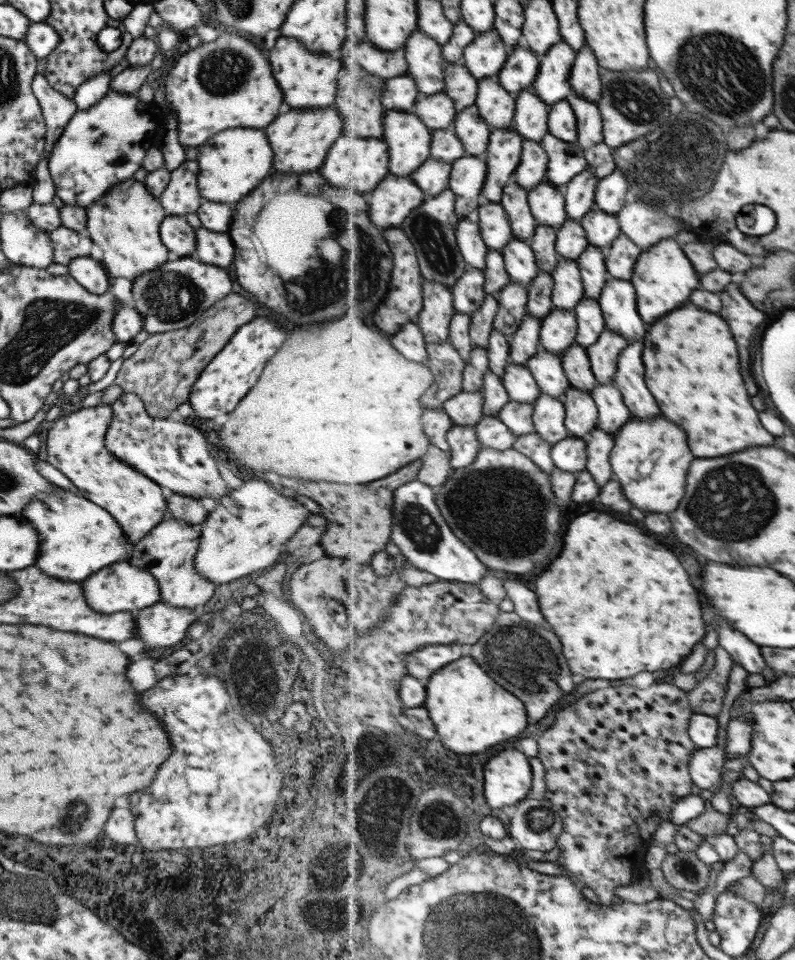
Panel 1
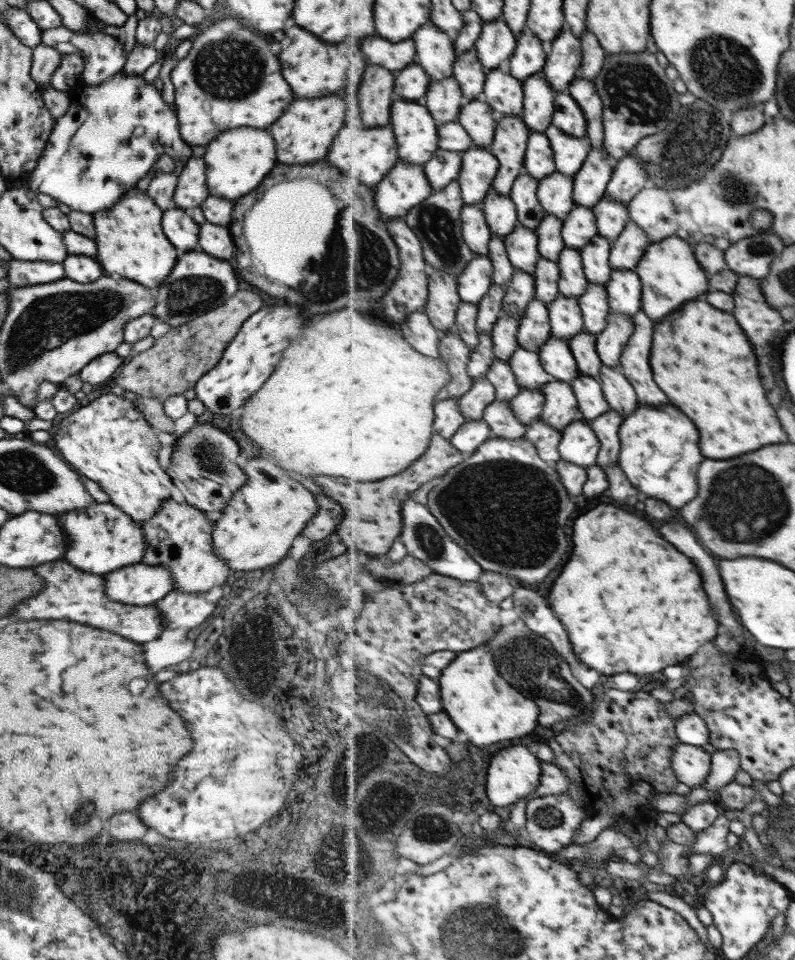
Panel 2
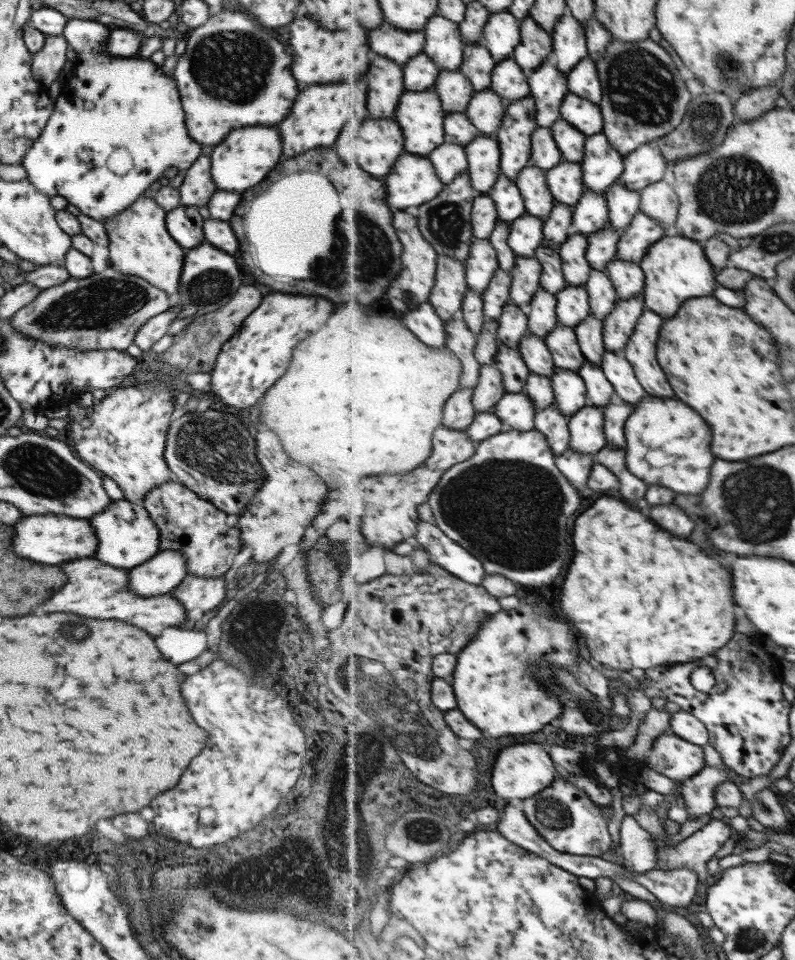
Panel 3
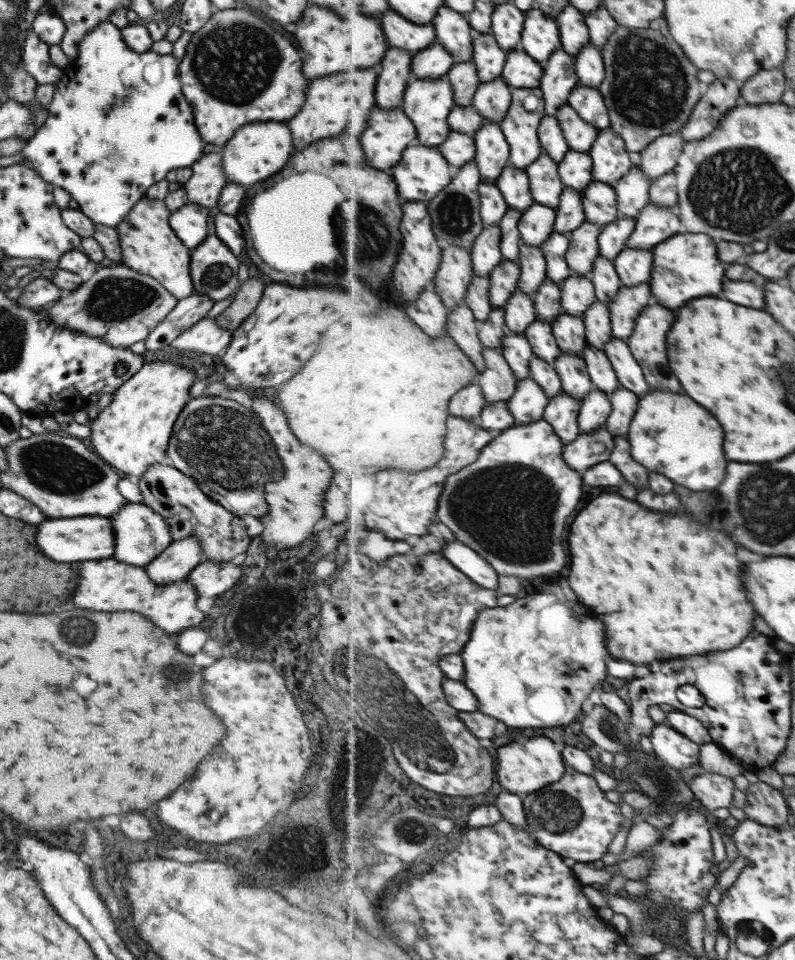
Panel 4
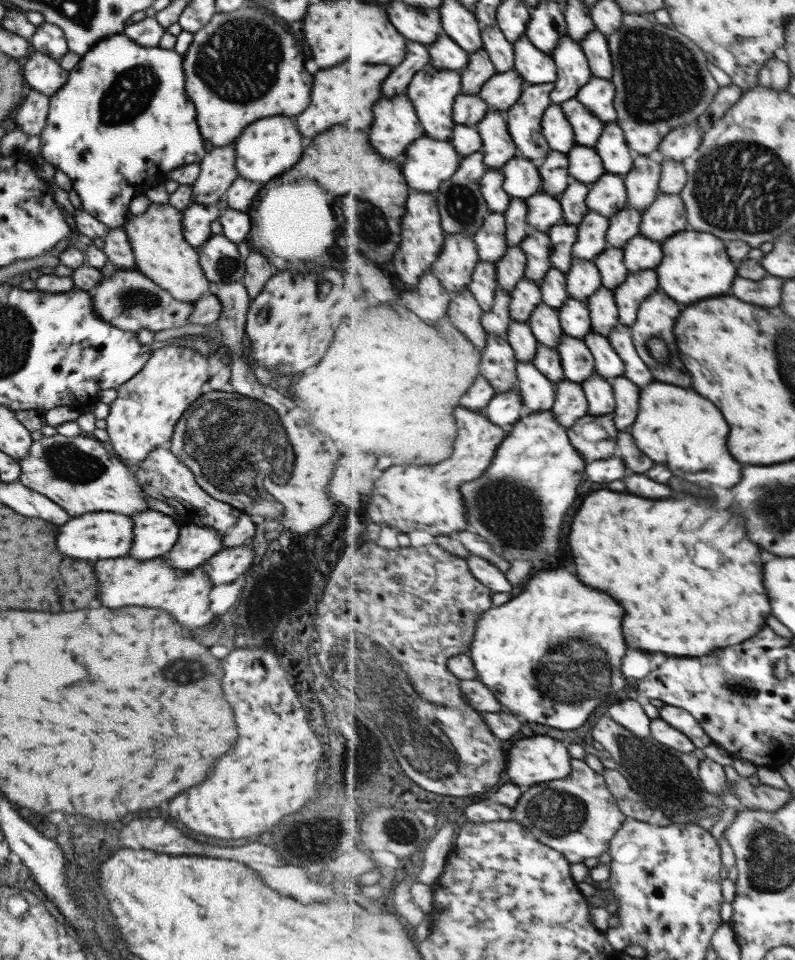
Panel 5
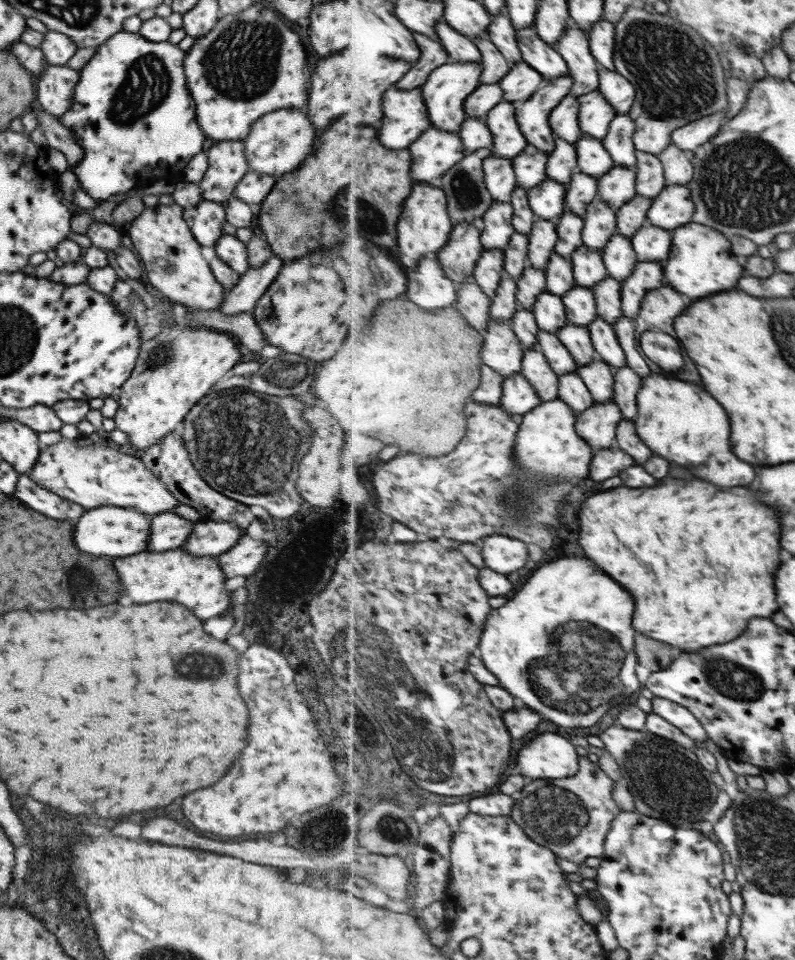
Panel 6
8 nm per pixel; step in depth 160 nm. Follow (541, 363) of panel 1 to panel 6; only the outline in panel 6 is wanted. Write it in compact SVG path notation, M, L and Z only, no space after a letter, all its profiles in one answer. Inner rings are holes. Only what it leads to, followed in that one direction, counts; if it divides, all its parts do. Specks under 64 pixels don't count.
M575 285L563 296L569 323L588 326L598 316L598 302L594 291L581 285Z

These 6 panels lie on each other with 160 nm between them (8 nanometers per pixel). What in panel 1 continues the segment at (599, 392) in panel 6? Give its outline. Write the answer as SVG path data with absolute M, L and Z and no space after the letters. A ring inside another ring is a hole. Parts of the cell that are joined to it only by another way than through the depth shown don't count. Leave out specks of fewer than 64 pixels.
M570 436L552 446L551 455L557 468L579 474L588 468L588 440Z

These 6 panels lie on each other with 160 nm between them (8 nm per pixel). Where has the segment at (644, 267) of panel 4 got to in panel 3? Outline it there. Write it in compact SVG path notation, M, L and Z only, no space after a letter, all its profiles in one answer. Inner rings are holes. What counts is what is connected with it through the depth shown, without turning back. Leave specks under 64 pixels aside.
M615 258L608 264L607 273L615 285L619 299L630 300L631 297L643 296L646 274L639 263Z

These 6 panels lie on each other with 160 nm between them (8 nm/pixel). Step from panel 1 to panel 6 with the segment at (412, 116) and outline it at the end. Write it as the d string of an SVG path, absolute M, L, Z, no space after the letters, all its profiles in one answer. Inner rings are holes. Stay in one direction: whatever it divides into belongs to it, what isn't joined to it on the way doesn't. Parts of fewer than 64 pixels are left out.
M451 61L439 66L437 70L431 73L421 90L423 90L423 97L426 98L430 119L435 128L450 133L460 132L462 124L469 117L465 110L466 98L469 98L479 89L483 69L481 63Z

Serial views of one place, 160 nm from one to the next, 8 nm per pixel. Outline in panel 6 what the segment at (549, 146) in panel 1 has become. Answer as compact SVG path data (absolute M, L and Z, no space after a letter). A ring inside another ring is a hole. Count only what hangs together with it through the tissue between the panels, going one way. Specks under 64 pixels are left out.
M599 91L582 95L579 122L585 135L603 140L609 132L610 124L616 118L616 108Z

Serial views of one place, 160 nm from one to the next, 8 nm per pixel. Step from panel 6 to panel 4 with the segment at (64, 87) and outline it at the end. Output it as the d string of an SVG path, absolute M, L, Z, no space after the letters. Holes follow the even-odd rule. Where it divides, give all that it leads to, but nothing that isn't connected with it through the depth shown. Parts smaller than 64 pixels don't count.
M27 31L20 53L22 67L37 85L56 86L62 81L62 69L50 63L48 45L41 42L33 31Z

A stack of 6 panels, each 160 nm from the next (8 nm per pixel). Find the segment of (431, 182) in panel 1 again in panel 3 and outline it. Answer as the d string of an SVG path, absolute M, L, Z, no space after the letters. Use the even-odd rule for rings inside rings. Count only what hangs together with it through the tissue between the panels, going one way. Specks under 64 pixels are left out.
M445 142L429 153L428 157L434 162L439 178L445 184L451 184L470 167L466 146L462 144Z

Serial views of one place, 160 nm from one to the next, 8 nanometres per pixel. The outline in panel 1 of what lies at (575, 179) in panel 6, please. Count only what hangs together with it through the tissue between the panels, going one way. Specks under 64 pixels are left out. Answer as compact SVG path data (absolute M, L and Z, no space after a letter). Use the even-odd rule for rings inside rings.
M539 224L535 236L529 240L530 245L538 258L540 270L551 274L556 269L560 257L556 245L557 234L557 229Z

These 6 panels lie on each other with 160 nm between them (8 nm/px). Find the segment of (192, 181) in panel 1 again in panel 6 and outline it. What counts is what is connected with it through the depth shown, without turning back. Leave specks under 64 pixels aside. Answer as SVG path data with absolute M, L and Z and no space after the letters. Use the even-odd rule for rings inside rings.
M216 141L205 151L207 168L198 182L203 201L221 203L233 196L235 185L249 170L243 141Z

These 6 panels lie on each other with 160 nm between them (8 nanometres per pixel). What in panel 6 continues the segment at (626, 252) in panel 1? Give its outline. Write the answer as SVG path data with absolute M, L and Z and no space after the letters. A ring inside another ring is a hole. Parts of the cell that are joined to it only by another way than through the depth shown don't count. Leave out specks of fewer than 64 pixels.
M666 185L647 213L653 226L674 232L694 220L696 204L687 185Z

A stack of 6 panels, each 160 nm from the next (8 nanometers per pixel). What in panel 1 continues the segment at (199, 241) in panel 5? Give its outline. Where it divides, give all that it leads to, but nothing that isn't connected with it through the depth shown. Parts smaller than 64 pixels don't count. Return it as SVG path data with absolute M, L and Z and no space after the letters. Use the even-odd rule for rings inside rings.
M181 216L163 218L163 222L159 224L159 236L161 236L161 242L165 244L165 248L169 252L177 254L177 256L169 256L169 260L187 256L193 252L193 246L195 246L193 228Z

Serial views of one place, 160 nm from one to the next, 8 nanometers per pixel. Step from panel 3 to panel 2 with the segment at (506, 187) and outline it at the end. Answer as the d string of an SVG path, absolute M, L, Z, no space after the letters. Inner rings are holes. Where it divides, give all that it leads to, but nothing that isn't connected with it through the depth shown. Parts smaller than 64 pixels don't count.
M492 187L483 202L483 207L494 236L503 237L505 240L507 235L518 229L518 206L511 196L505 196Z

